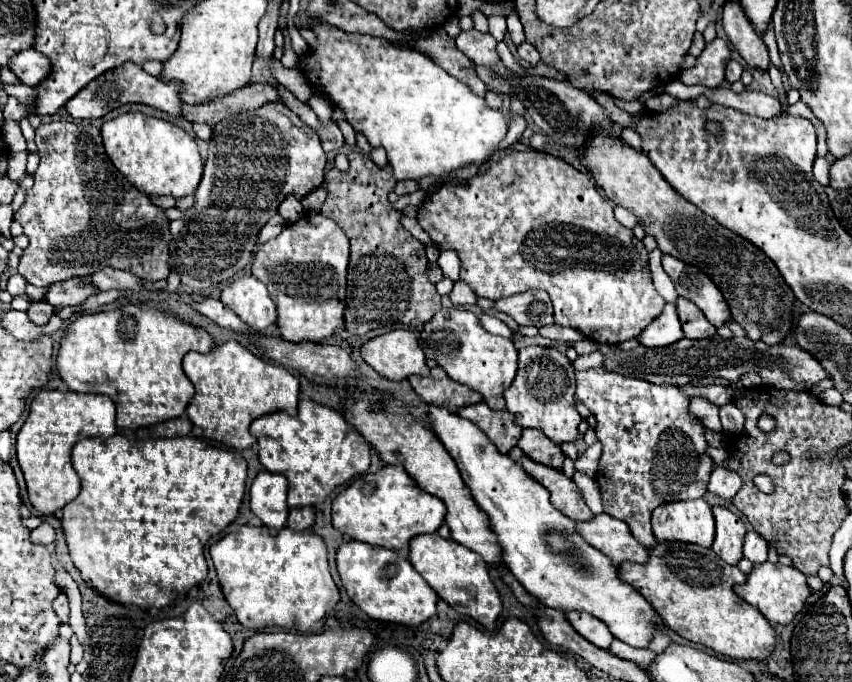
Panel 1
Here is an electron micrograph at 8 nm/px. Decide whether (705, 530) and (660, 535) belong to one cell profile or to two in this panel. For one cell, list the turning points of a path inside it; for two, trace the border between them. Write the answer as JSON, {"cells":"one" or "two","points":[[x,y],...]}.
{"cells":"one","points":[[683,523]]}

